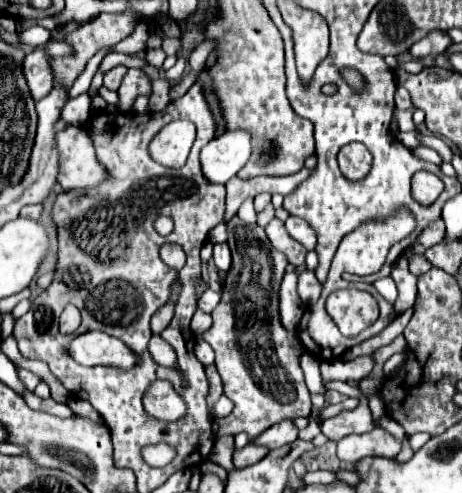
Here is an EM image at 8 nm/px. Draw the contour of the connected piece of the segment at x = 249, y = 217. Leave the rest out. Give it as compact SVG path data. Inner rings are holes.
M246 200L240 210L238 210L238 218L244 220L246 224L256 224L256 210L252 206L252 200Z

